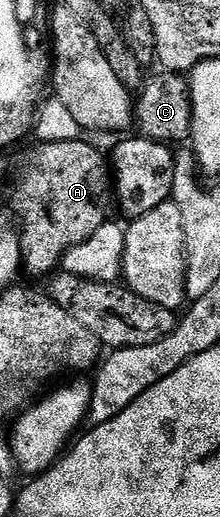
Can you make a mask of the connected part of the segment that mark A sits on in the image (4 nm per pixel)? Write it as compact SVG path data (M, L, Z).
M79 137L72 141L60 141L59 143L44 143L35 146L35 151L31 153L30 160L26 163L26 168L22 171L22 176L18 179L18 191L22 194L22 223L20 219L20 238L22 241L22 264L25 274L26 271L30 275L49 276L51 273L59 270L62 258L68 253L68 249L72 249L76 245L80 245L84 241L88 241L88 237L92 237L92 233L96 233L96 229L100 229L100 225L104 225L108 221L106 210L109 209L110 203L112 207L112 171L108 166L108 159L101 155L96 148L90 143L85 143L85 138Z

